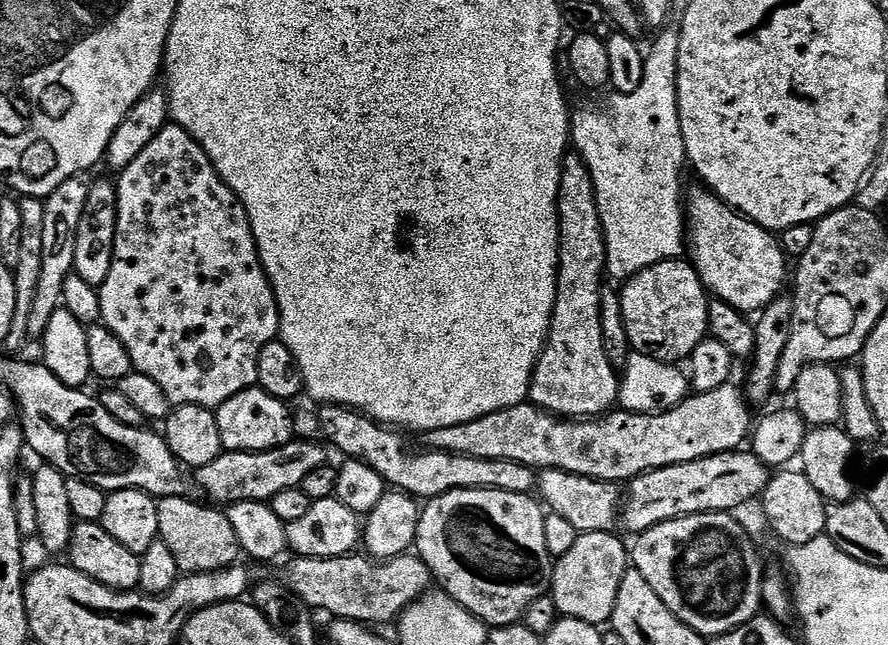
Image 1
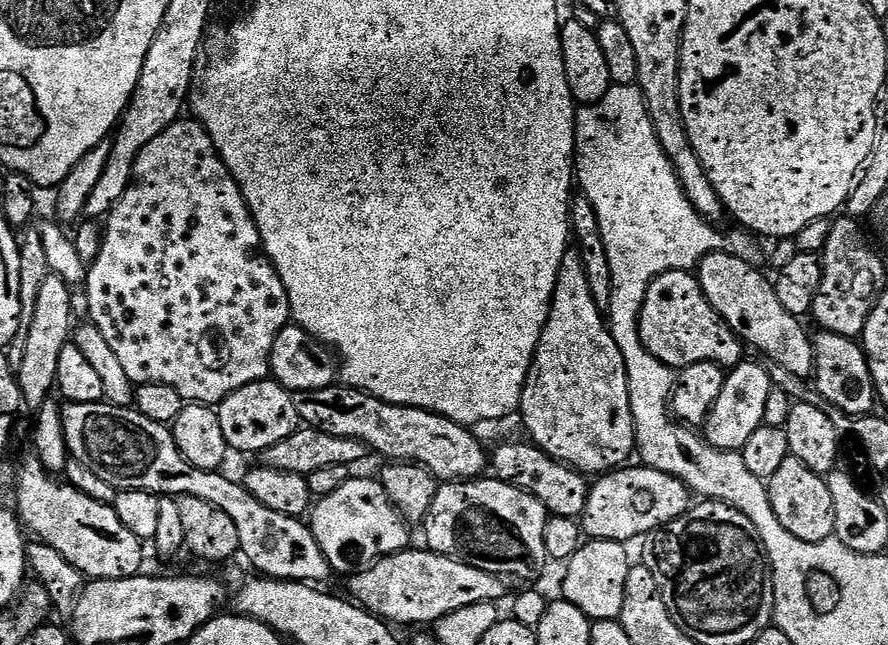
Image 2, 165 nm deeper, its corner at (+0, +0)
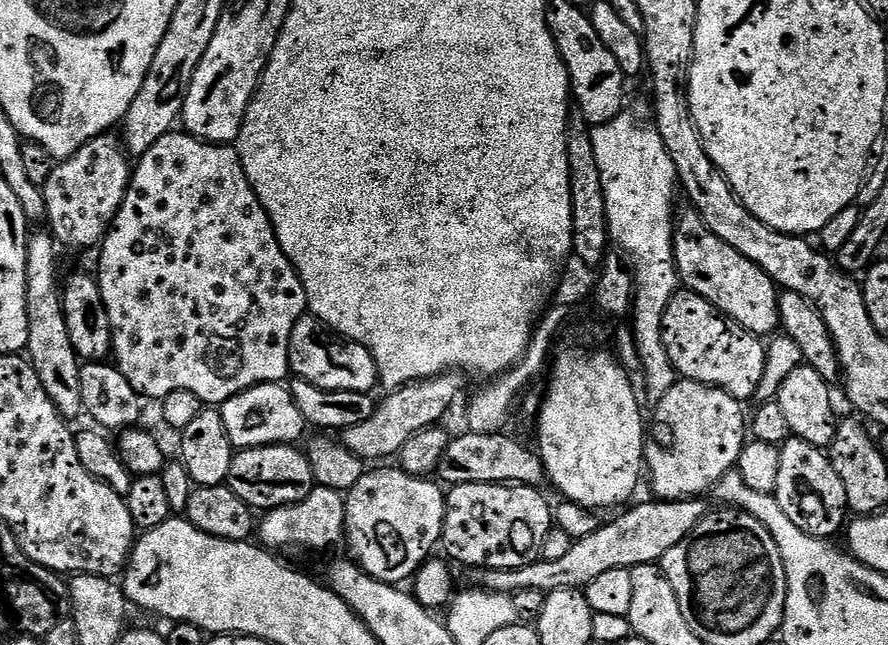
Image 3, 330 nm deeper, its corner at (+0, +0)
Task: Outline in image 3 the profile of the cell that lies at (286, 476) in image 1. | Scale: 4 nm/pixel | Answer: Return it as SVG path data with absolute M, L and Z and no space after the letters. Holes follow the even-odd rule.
M441 374L430 380L415 380L403 384L401 388L391 389L387 393L388 397L373 407L366 422L358 422L358 426L343 429L342 443L346 450L365 462L388 462L391 456L392 459L399 457L402 446L406 446L406 441L414 438L414 434L437 427L443 421L440 419L451 410L452 403L460 396L463 378L460 374Z

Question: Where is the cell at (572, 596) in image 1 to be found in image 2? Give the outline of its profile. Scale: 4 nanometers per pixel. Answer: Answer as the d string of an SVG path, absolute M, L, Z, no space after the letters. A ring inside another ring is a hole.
M588 540L581 543L578 551L566 561L565 568L568 569L564 572L563 599L570 601L574 606L578 606L578 610L582 610L582 614L586 614L588 619L593 622L598 620L619 620L622 614L622 602L626 596L626 574L630 574L632 569L626 549L627 547L624 544L610 542L609 540Z

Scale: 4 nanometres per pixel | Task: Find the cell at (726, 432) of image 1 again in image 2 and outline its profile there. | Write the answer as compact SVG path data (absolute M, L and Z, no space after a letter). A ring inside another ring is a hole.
M745 359L725 375L722 394L714 402L707 420L702 425L703 435L717 452L739 453L750 442L750 434L762 427L766 414L766 398L774 390L770 374L763 363Z

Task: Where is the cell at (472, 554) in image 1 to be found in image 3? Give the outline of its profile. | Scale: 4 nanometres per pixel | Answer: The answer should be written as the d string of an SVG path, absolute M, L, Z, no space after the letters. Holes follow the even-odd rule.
M458 484L447 489L444 498L444 521L442 522L442 534L439 538L439 543L444 544L443 555L449 561L457 560L460 564L468 564L469 569L474 568L521 568L527 564L531 564L533 560L537 559L540 540L544 537L545 532L554 524L554 512L548 504L544 501L543 491L535 488L526 488L523 486L509 486L506 484Z

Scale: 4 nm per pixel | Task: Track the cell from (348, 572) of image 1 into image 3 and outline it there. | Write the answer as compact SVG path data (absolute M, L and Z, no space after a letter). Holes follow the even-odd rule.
M700 498L662 500L651 502L652 504L640 504L637 508L629 507L624 510L629 510L629 512L621 511L619 513L621 516L617 520L612 520L609 524L601 523L597 526L594 534L586 534L586 538L572 541L570 551L563 558L558 558L554 562L546 562L537 558L531 564L521 568L474 568L470 572L472 575L471 583L477 588L484 589L485 592L500 592L503 596L511 596L513 592L521 592L522 590L538 590L545 594L561 592L564 588L583 590L588 587L590 582L594 582L594 578L606 574L606 570L618 570L619 568L631 570L634 566L656 564L666 554L666 550L678 546L678 542L682 542L682 538L686 538L686 534L690 534L690 530L694 530L694 526L698 526L701 518L708 515L710 508L709 505L704 505L704 502Z

